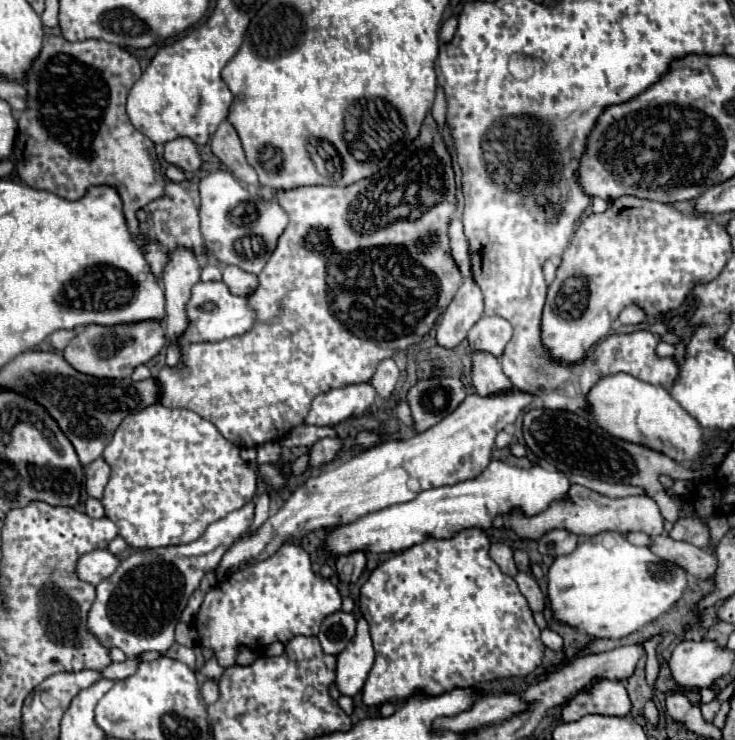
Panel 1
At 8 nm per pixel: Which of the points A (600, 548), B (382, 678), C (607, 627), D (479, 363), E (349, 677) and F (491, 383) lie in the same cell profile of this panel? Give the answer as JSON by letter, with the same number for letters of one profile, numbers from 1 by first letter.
{"A":1,"B":2,"C":1,"D":3,"E":4,"F":3}

